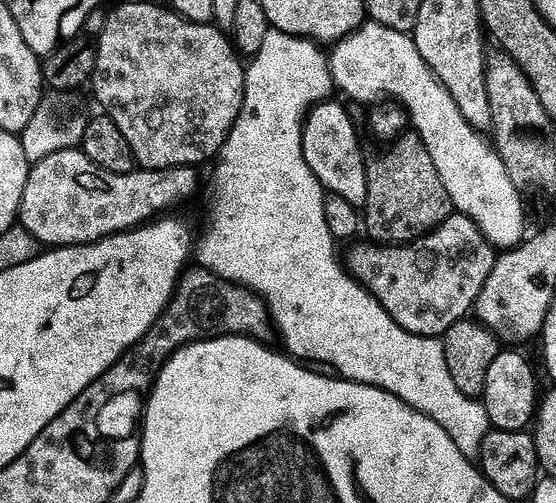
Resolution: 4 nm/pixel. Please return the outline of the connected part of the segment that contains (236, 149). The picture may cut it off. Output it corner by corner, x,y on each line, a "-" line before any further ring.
271,29
269,34
265,36
261,50
250,57
245,68
247,77
245,78
245,98
241,106
241,114
235,125
226,133
227,141
223,144
223,157
220,158
219,165
215,168
215,201
211,204
211,221
207,224
207,233
204,234
203,241
200,244
198,241
197,244
198,263
202,267
208,268
219,279
228,280
231,284
239,284
262,298
266,303
274,327
277,332
283,335
284,346
282,345
282,347
296,361
311,362
307,360
316,360
319,364
328,364
329,367
336,368
336,370
331,370
338,373
344,380
351,380
354,384
368,384
401,398
401,402
413,406
413,410
433,418
433,422
437,422
437,426
441,426
441,430
445,430
445,434
449,434
449,438
453,438
457,450
461,450
461,454
465,454
465,458
469,458
473,462
478,461
481,442
489,431
489,414
485,410
482,399
461,394
461,390
453,383
453,378
449,374
449,365
445,362
442,339
409,334
409,330
405,330
401,326
397,326
397,322
393,322
393,318
385,310
385,306
381,306
381,302
377,302
375,295
348,273
344,261
341,259
341,252
339,256
338,250
335,249
338,248
337,241
333,238
333,234
329,234
329,225
325,223
325,202
327,201
325,189
322,182
314,176
313,170
309,168
309,164
305,160
305,150
302,148
304,121
307,119
308,113
315,105
323,103
323,101
330,101
333,96
331,92
336,91
328,55
321,51
323,50
314,41

